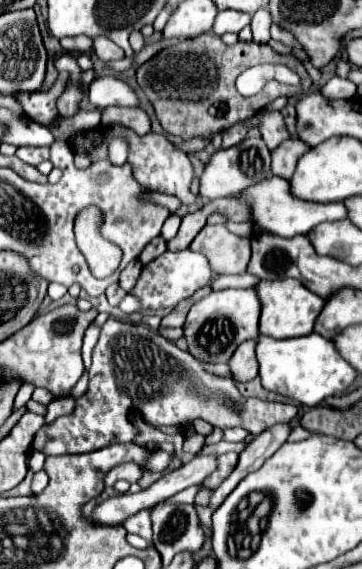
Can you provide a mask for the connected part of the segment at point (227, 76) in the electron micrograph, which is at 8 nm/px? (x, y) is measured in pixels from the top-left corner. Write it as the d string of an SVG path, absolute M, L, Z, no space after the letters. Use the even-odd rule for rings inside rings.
M204 33L196 39L180 41L172 47L162 49L158 55L154 55L138 69L136 81L140 91L152 103L164 131L178 135L182 139L192 139L198 135L202 137L216 133L258 113L258 109L262 107L260 101L252 97L242 97L236 91L234 81L244 69L260 63L286 65L298 73L304 89L312 87L310 75L306 73L302 61L294 53L280 55L270 45L242 41L238 41L236 45L226 45L218 35L212 33Z

